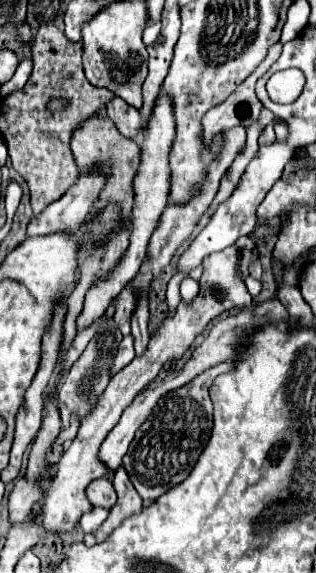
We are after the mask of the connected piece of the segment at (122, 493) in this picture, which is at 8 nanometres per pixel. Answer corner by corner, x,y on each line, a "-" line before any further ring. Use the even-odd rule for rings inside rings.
120,468
114,474
112,482
114,482
114,488
116,488
116,494
118,494
118,502
114,504
114,508
110,508
110,514
104,520
104,524
94,534
86,534
84,536
84,544
86,546
100,544
126,516
138,514
142,510
142,498
138,496
138,492
134,490
134,486
130,484
130,478
128,478
128,474
126,474
124,468

